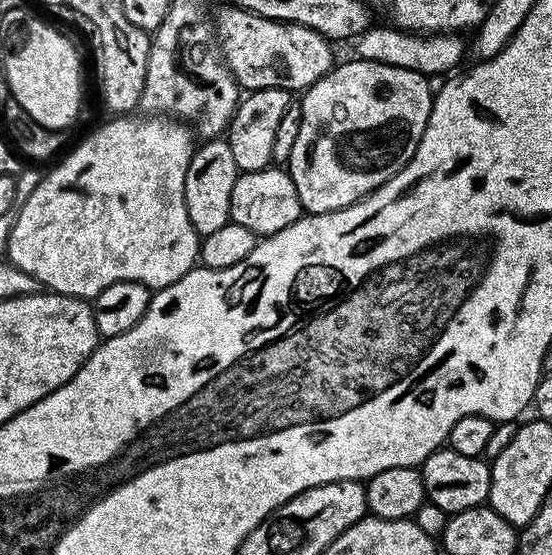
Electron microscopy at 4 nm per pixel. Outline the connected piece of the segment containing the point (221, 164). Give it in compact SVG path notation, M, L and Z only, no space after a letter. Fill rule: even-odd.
M206 139L201 144L190 155L188 175L184 179L184 199L192 227L199 235L207 237L231 221L232 187L236 187L240 170L236 167L236 158L232 155L229 140Z

